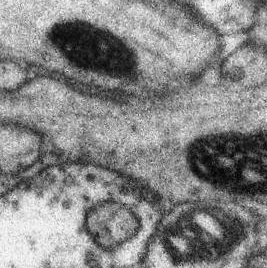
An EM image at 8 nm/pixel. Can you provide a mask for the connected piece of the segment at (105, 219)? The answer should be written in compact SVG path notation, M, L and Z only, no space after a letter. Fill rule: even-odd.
M104 202L87 213L87 228L102 245L114 248L135 234L136 216L117 202Z

